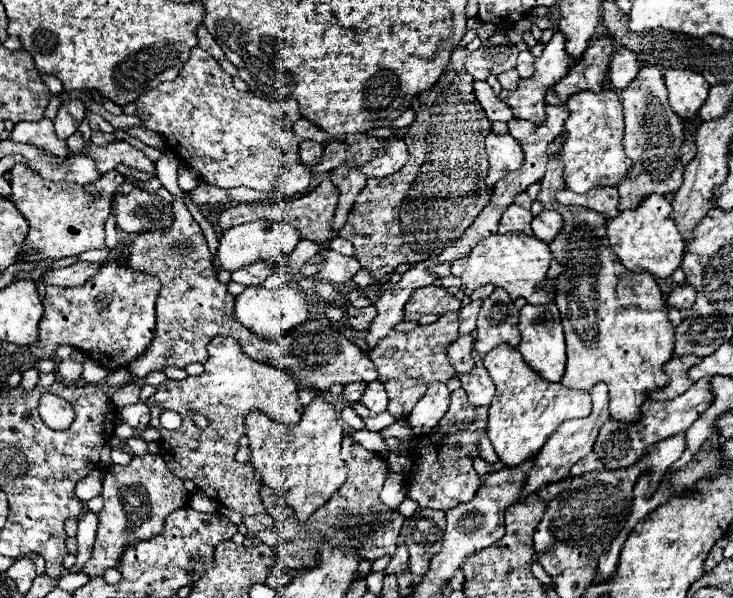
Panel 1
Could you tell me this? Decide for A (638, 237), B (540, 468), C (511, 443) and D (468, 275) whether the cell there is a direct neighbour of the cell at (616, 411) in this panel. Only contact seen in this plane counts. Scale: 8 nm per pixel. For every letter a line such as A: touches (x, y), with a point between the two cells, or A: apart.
A: touches (618, 258)
B: touches (608, 395)
C: touches (574, 388)
D: touches (556, 290)

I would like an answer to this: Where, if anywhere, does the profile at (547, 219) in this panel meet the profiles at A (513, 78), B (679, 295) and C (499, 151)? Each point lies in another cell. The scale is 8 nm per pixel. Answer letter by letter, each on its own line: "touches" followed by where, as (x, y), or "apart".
A: apart
B: apart
C: apart

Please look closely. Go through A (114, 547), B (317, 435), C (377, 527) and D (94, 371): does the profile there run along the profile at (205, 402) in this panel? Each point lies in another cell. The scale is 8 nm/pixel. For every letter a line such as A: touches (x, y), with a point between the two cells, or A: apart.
A: touches (168, 468)
B: touches (271, 419)
C: touches (262, 503)
D: apart

